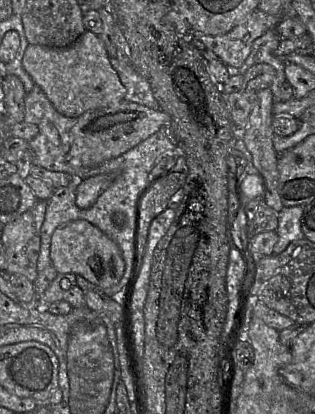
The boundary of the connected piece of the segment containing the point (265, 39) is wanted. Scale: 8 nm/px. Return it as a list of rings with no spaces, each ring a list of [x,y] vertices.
[[[275,29],[266,31],[253,42],[250,54],[246,58],[242,68],[239,69],[244,74],[244,71],[255,64],[266,63],[271,65],[276,71],[275,78],[270,85],[274,101],[278,99],[278,88],[280,84],[286,81],[284,73],[285,61],[275,55],[275,49],[280,40]]]

